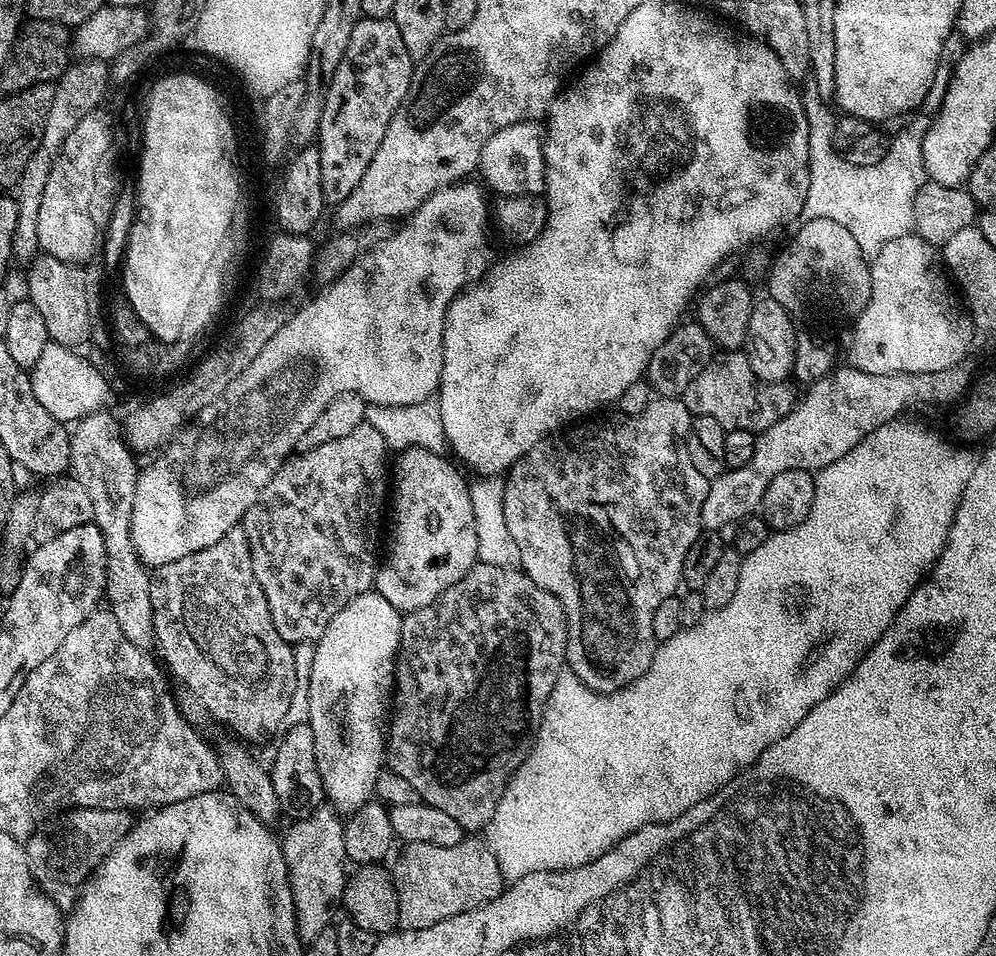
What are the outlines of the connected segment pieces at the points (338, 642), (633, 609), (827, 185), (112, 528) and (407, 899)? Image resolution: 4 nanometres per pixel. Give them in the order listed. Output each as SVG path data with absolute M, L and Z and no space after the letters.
M363 592L334 614L330 626L326 626L322 638L315 641L311 649L306 723L314 730L314 754L324 796L340 814L357 812L373 799L376 779L386 764L386 721L390 716L390 701L396 683L396 651L400 648L401 619L401 612L390 606L379 592Z
M656 398L646 410L640 414L626 416L604 416L588 418L583 422L573 423L563 430L557 430L551 436L543 436L530 450L526 450L520 458L512 463L504 482L504 501L502 510L506 514L506 527L510 530L510 538L518 542L520 551L519 567L542 590L554 594L566 614L568 627L567 663L570 671L590 690L595 692L617 692L633 684L648 669L658 647L654 638L654 610L665 598L670 598L682 584L682 566L686 562L686 554L690 546L699 538L702 531L702 504L706 502L706 494L710 481L690 462L688 435L693 422L692 412L680 398Z
M809 92L803 97L809 131L810 186L807 187L806 202L803 203L798 222L804 224L816 218L838 222L854 235L864 255L871 258L887 242L909 235L915 227L914 202L918 190L928 180L922 158L922 142L928 133L929 119L913 117L912 122L891 137L888 152L882 161L874 166L854 167L844 160L834 162L832 140L836 129L835 113L833 115L828 110L829 105L819 92Z
M101 410L84 417L83 420L75 421L70 432L68 445L70 446L70 458L68 466L71 479L82 482L83 488L87 490L90 503L94 506L92 523L98 526L98 530L104 539L104 596L107 607L114 614L118 626L122 626L122 634L134 642L134 646L148 650L155 645L156 631L154 630L154 614L150 606L150 579L149 569L136 552L132 541L131 514L134 504L134 490L136 489L137 457L130 451L129 445L124 444L112 433L112 420L107 411Z
M465 838L462 842L458 842L458 846L434 846L433 844L404 844L402 850L404 853L396 860L396 865L391 865L390 871L392 873L392 882L394 890L398 896L398 918L400 919L399 927L403 931L410 930L426 930L432 928L438 922L446 922L450 918L454 918L458 914L466 914L472 912L476 908L481 908L484 904L489 904L494 898L498 898L500 893L506 887L506 881L502 870L498 866L498 858L494 858L494 854L488 848L487 843L480 838Z

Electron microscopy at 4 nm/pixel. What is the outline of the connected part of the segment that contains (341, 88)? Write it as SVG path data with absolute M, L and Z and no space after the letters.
M391 18L360 19L358 26L354 26L354 34L350 34L350 46L346 46L346 54L342 54L342 66L338 66L334 82L330 82L330 94L326 94L326 110L322 110L318 147L322 162L322 194L329 205L335 206L350 198L358 182L362 182L362 174L366 174L366 166L370 166L374 154L378 154L378 146L382 146L382 138L394 114L408 97L413 71L412 55L406 50L406 42L402 42L402 34Z

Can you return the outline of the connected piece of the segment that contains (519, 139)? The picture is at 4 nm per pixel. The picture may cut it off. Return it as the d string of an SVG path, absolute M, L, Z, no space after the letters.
M524 120L521 124L500 130L482 150L478 172L484 175L483 183L488 183L493 193L501 196L539 197L543 193L546 178L545 139L545 129L535 120Z

